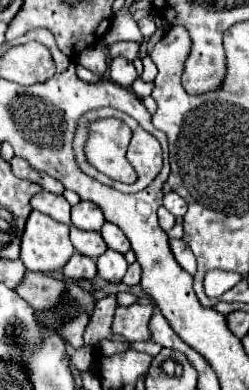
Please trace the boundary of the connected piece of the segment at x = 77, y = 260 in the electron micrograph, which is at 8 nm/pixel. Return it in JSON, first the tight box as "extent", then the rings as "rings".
{"extent":[64,252,96,280],"rings":[[[76,252],[64,266],[64,276],[70,280],[92,280],[96,276],[96,262]]]}

